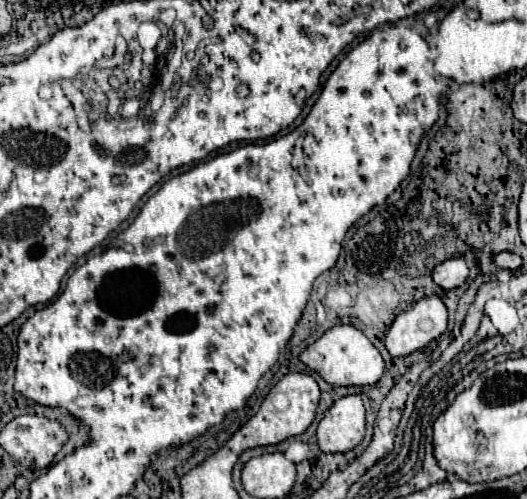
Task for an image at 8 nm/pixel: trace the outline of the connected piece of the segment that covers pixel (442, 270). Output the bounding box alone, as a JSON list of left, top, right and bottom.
[432,257,468,291]

